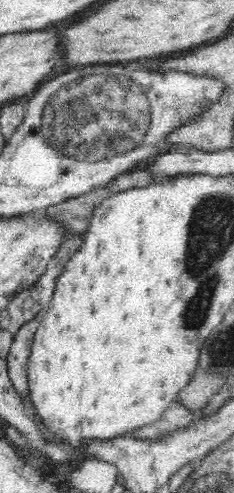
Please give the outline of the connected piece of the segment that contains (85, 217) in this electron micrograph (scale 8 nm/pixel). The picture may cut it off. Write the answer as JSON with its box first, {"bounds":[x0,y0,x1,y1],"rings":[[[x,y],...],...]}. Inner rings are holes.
{"bounds":[46,187,111,234],"rings":[[[102,187],[102,190],[96,189],[82,196],[49,206],[46,211],[71,228],[71,232],[68,234],[85,233],[90,228],[91,220],[94,218],[97,208],[103,203],[103,200],[111,196],[110,187]]]}

